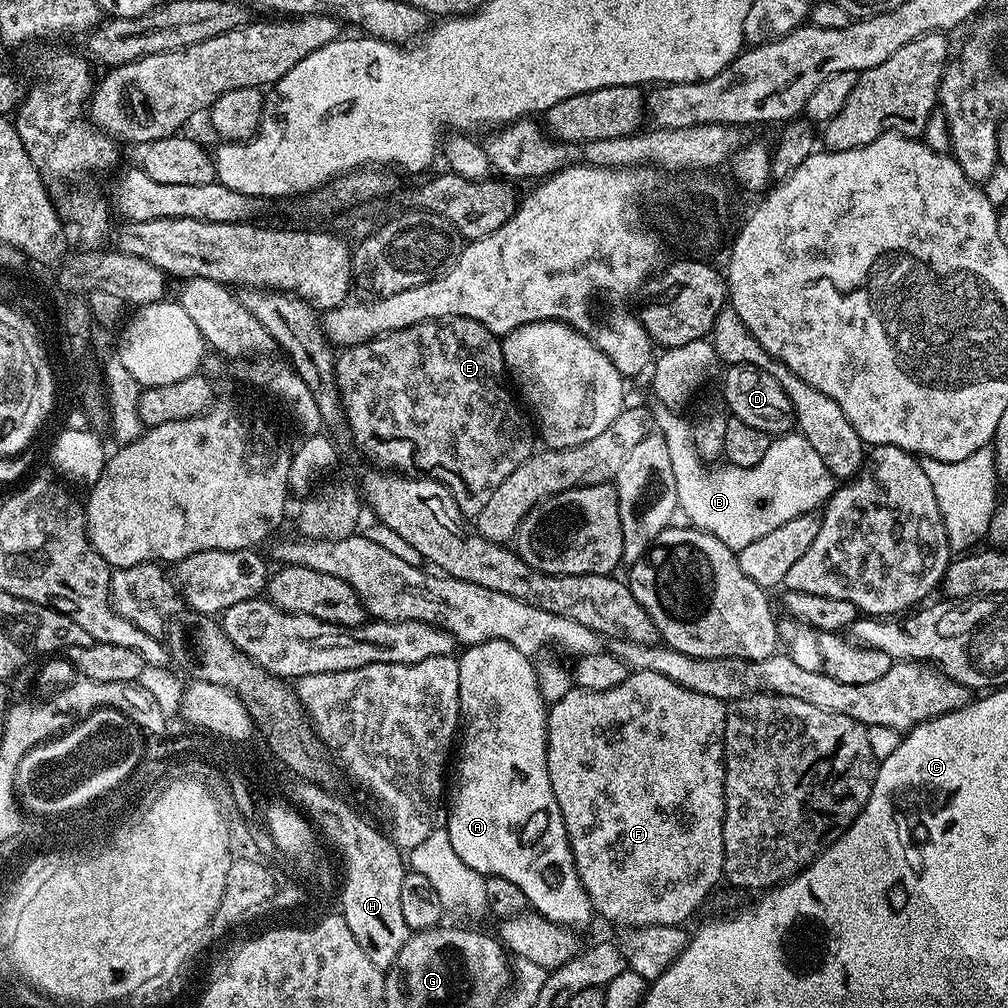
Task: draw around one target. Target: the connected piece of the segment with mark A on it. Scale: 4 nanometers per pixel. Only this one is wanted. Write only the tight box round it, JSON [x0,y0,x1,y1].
[446,640,593,930]

